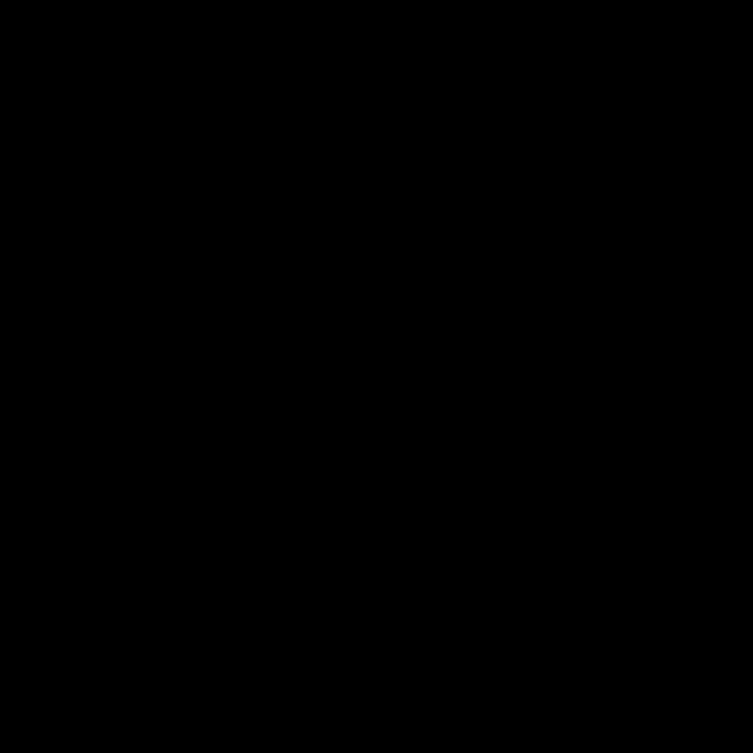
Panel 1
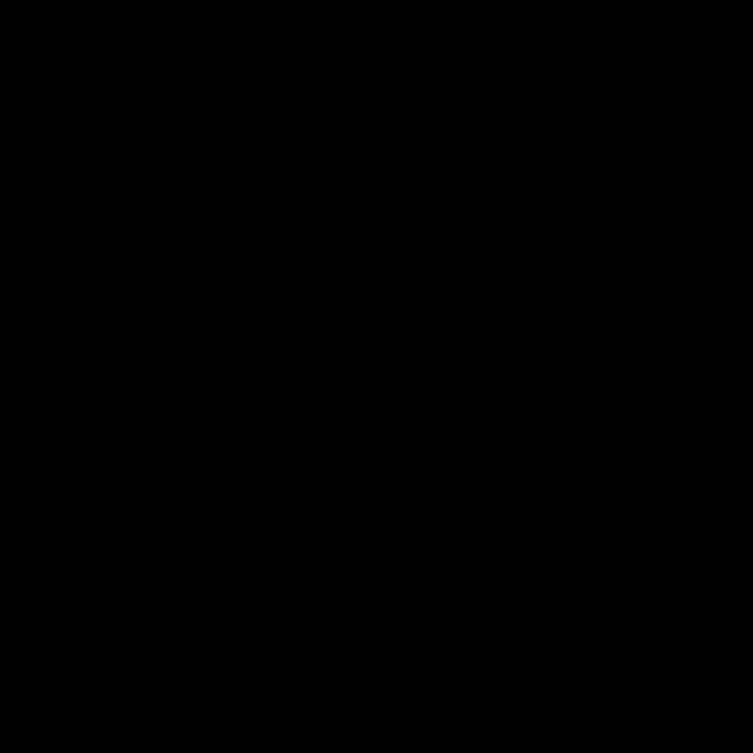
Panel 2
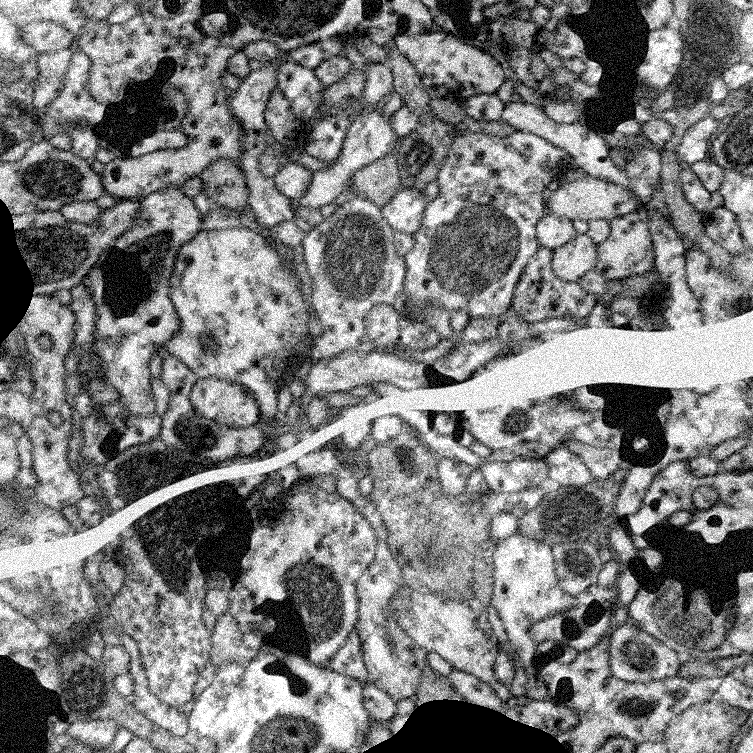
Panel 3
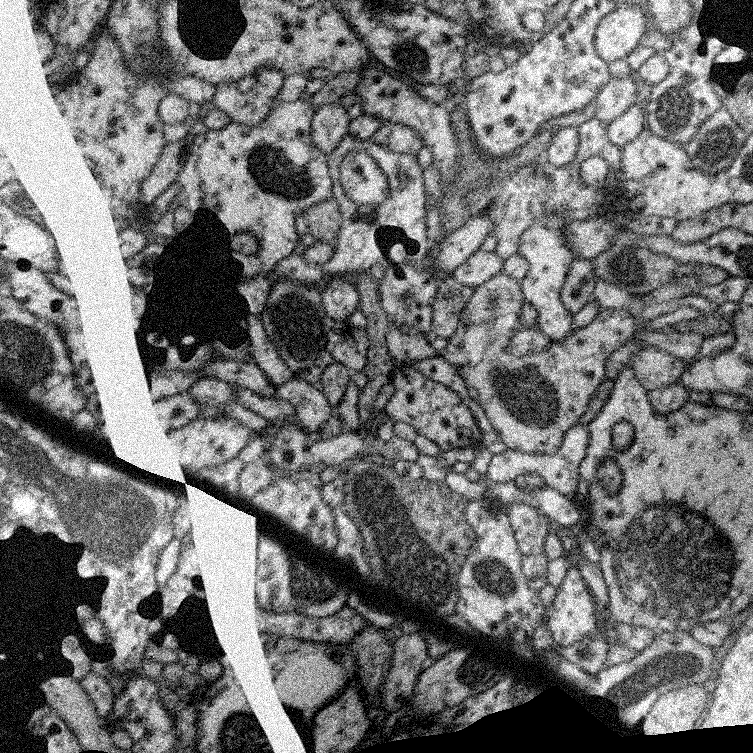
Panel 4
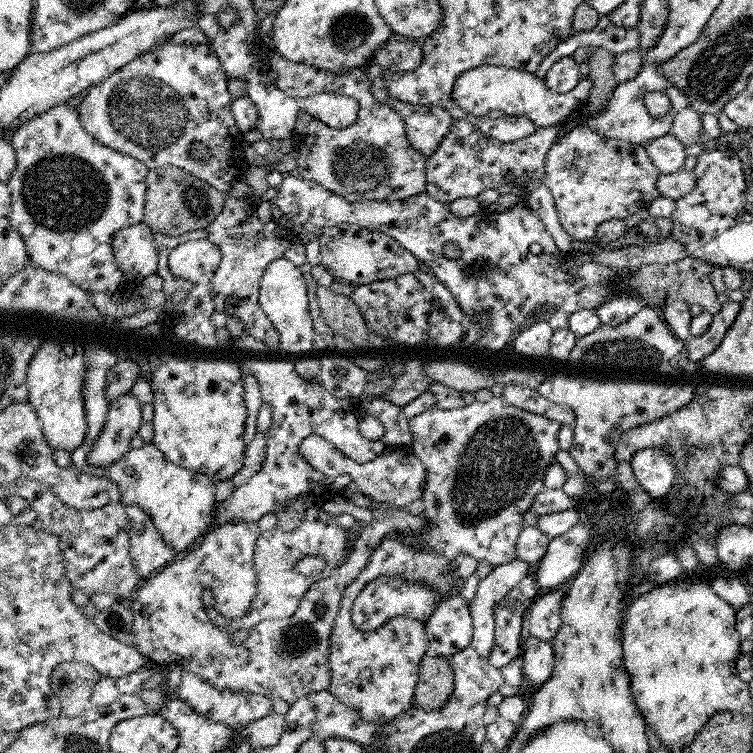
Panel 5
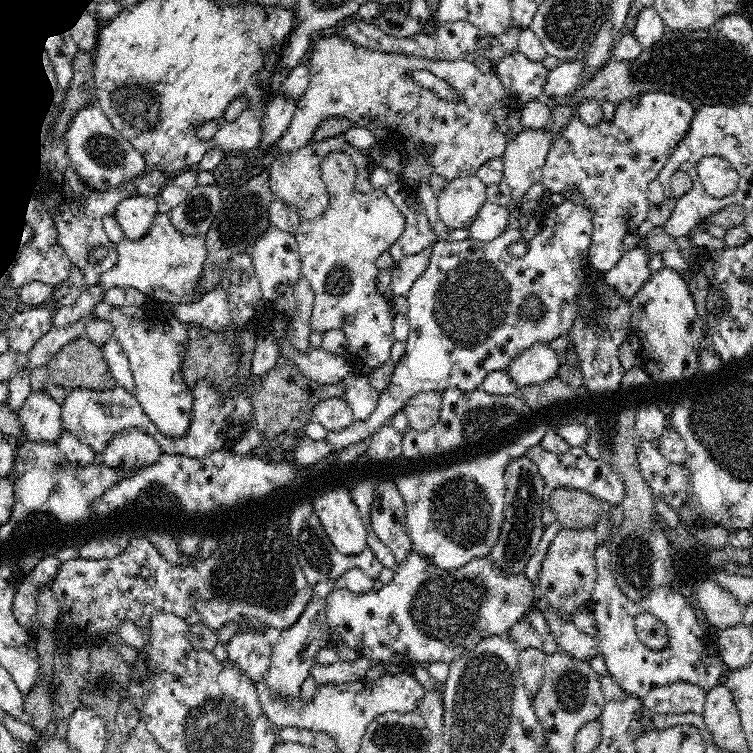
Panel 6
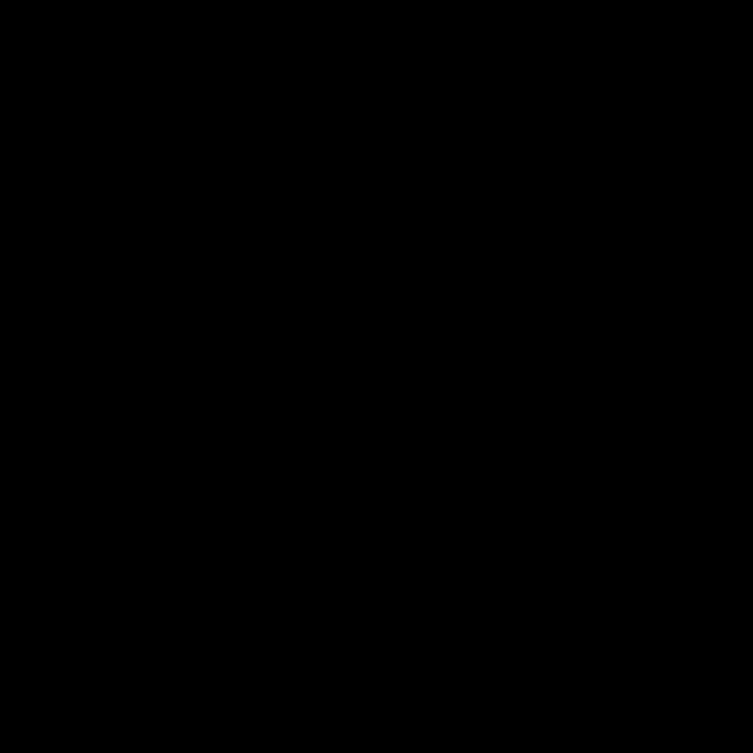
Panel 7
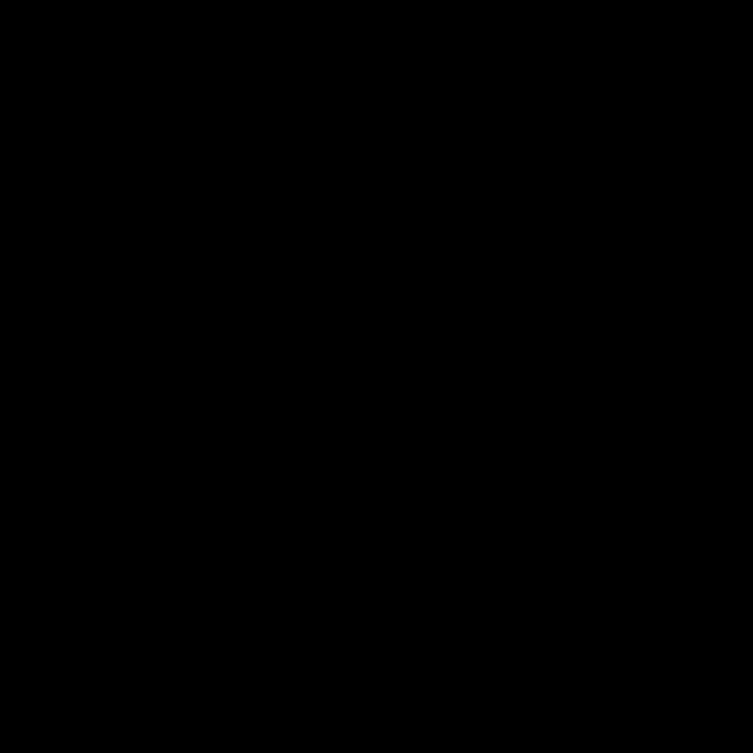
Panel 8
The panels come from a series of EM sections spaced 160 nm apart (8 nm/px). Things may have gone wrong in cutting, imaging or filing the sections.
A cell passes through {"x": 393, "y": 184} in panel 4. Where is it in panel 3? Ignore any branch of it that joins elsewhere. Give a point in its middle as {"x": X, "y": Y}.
{"x": 587, "y": 149}

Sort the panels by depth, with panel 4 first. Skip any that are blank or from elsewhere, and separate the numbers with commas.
4, 3, 6, 5

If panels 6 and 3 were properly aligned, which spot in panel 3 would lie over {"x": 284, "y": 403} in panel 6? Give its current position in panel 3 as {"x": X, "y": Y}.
{"x": 405, "y": 482}

